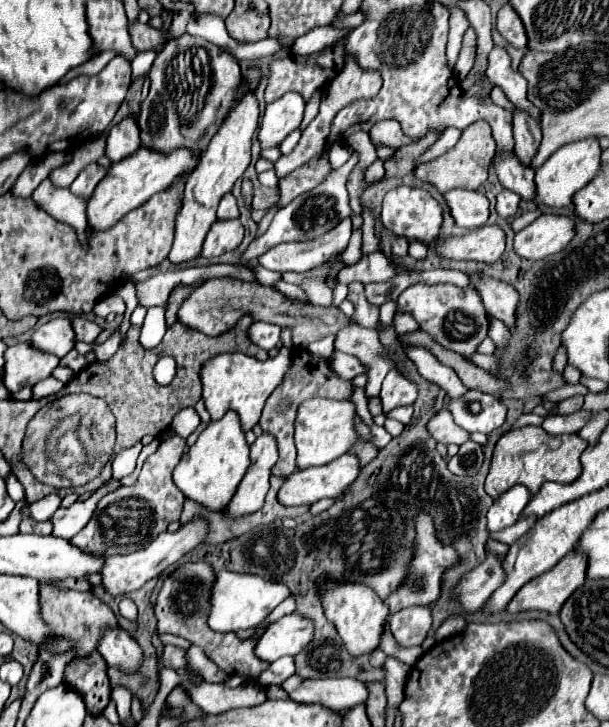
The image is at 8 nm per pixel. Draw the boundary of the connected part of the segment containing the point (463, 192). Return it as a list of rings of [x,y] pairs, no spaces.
[[[451,189],[445,195],[451,217],[459,227],[481,227],[489,217],[489,201],[485,195],[467,189]]]

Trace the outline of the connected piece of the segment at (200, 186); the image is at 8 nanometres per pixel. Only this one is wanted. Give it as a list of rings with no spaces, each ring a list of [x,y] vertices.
[[[247,91],[241,101],[231,109],[215,137],[211,139],[211,145],[207,147],[207,153],[203,153],[199,165],[193,169],[193,173],[185,181],[185,191],[183,191],[183,207],[177,213],[175,221],[175,241],[173,249],[169,253],[169,259],[173,263],[183,263],[191,261],[201,253],[207,229],[211,223],[217,219],[217,205],[219,199],[231,191],[233,183],[243,175],[251,161],[251,139],[253,133],[259,127],[259,103],[255,97],[255,91]]]

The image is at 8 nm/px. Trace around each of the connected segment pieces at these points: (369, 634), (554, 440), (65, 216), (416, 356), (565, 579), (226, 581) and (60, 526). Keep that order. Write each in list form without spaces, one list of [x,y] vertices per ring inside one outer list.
[[[323,577],[321,581],[315,583],[315,589],[317,589],[317,597],[323,605],[323,613],[337,627],[339,637],[343,639],[343,643],[351,655],[363,655],[363,653],[369,655],[373,649],[379,647],[381,631],[389,617],[389,609],[371,587],[367,587],[363,583],[337,581],[337,579],[327,581],[327,577]]]
[[[525,425],[519,429],[511,429],[499,437],[493,449],[491,469],[485,481],[487,493],[497,499],[501,493],[505,493],[515,483],[521,483],[531,489],[535,495],[539,487],[545,481],[559,481],[559,483],[571,483],[581,473],[581,453],[587,447],[587,441],[579,433],[571,435],[551,435],[543,427]]]
[[[49,179],[33,191],[33,201],[43,207],[57,221],[69,223],[79,233],[79,241],[84,249],[88,248],[87,219],[85,219],[85,201],[75,197],[69,189],[57,189]]]
[[[409,347],[409,349],[405,349],[405,353],[415,361],[417,371],[425,379],[429,379],[429,381],[441,385],[443,389],[447,389],[447,395],[457,397],[457,395],[463,395],[467,391],[465,385],[459,381],[459,377],[449,367],[443,367],[427,349]]]
[[[567,555],[551,571],[523,585],[507,605],[507,611],[519,613],[519,611],[537,609],[557,615],[563,603],[569,599],[569,595],[583,583],[585,583],[583,557],[579,559]]]
[[[219,571],[215,589],[211,595],[211,629],[227,633],[227,631],[243,631],[249,627],[255,627],[267,619],[267,615],[291,595],[289,587],[285,583],[275,583],[275,581],[265,581],[259,575],[249,575],[249,573],[231,573],[231,571]]]
[[[111,479],[107,481],[103,487],[99,487],[89,499],[81,501],[77,499],[71,507],[67,509],[57,509],[55,515],[51,517],[53,521],[53,535],[57,537],[63,537],[63,539],[71,539],[75,533],[79,533],[87,521],[91,519],[91,515],[95,513],[95,507],[97,503],[107,495],[107,493],[113,493],[115,489],[121,487],[121,481],[119,479]]]

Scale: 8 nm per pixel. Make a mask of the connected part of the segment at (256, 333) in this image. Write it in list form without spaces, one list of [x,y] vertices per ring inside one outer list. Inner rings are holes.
[[[255,321],[249,327],[249,339],[255,345],[259,345],[261,349],[265,349],[265,351],[273,349],[279,343],[279,333],[281,333],[281,327],[279,325],[265,323],[265,321]]]

